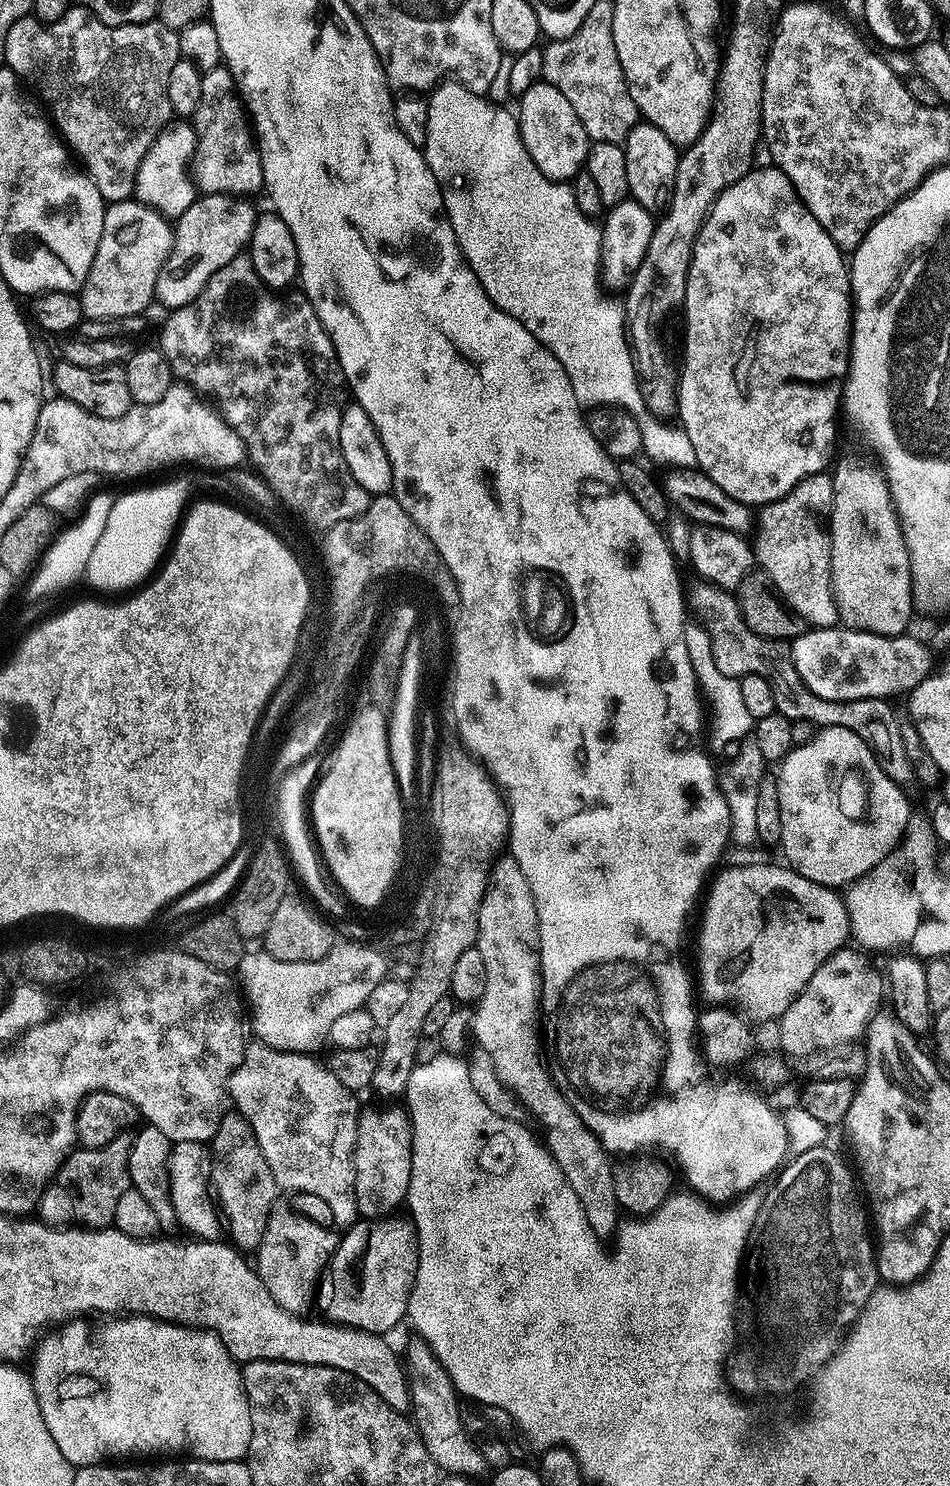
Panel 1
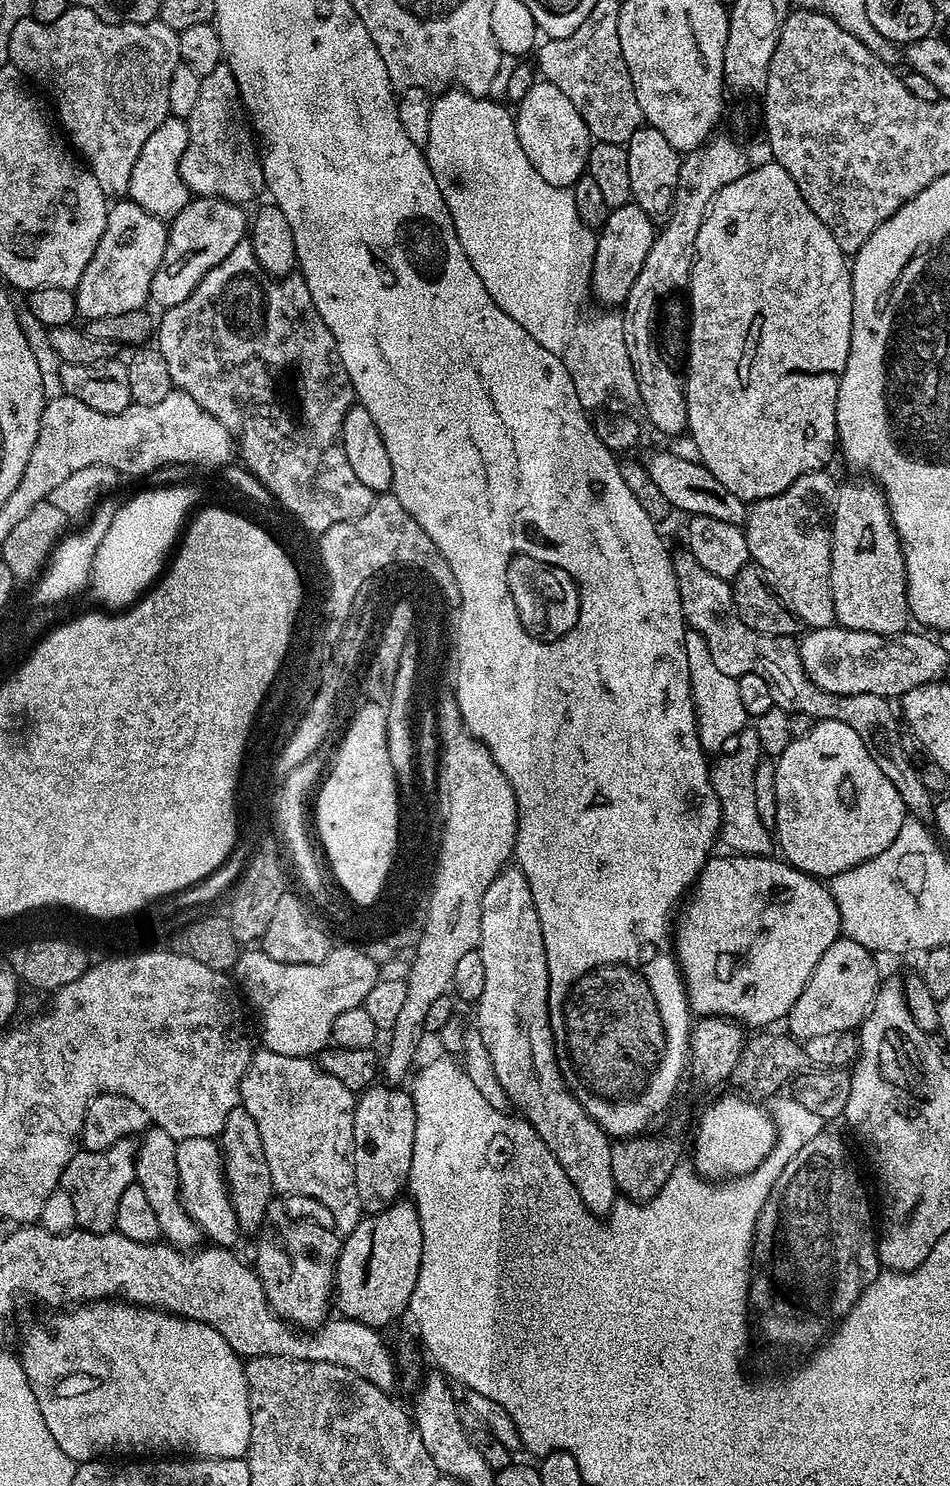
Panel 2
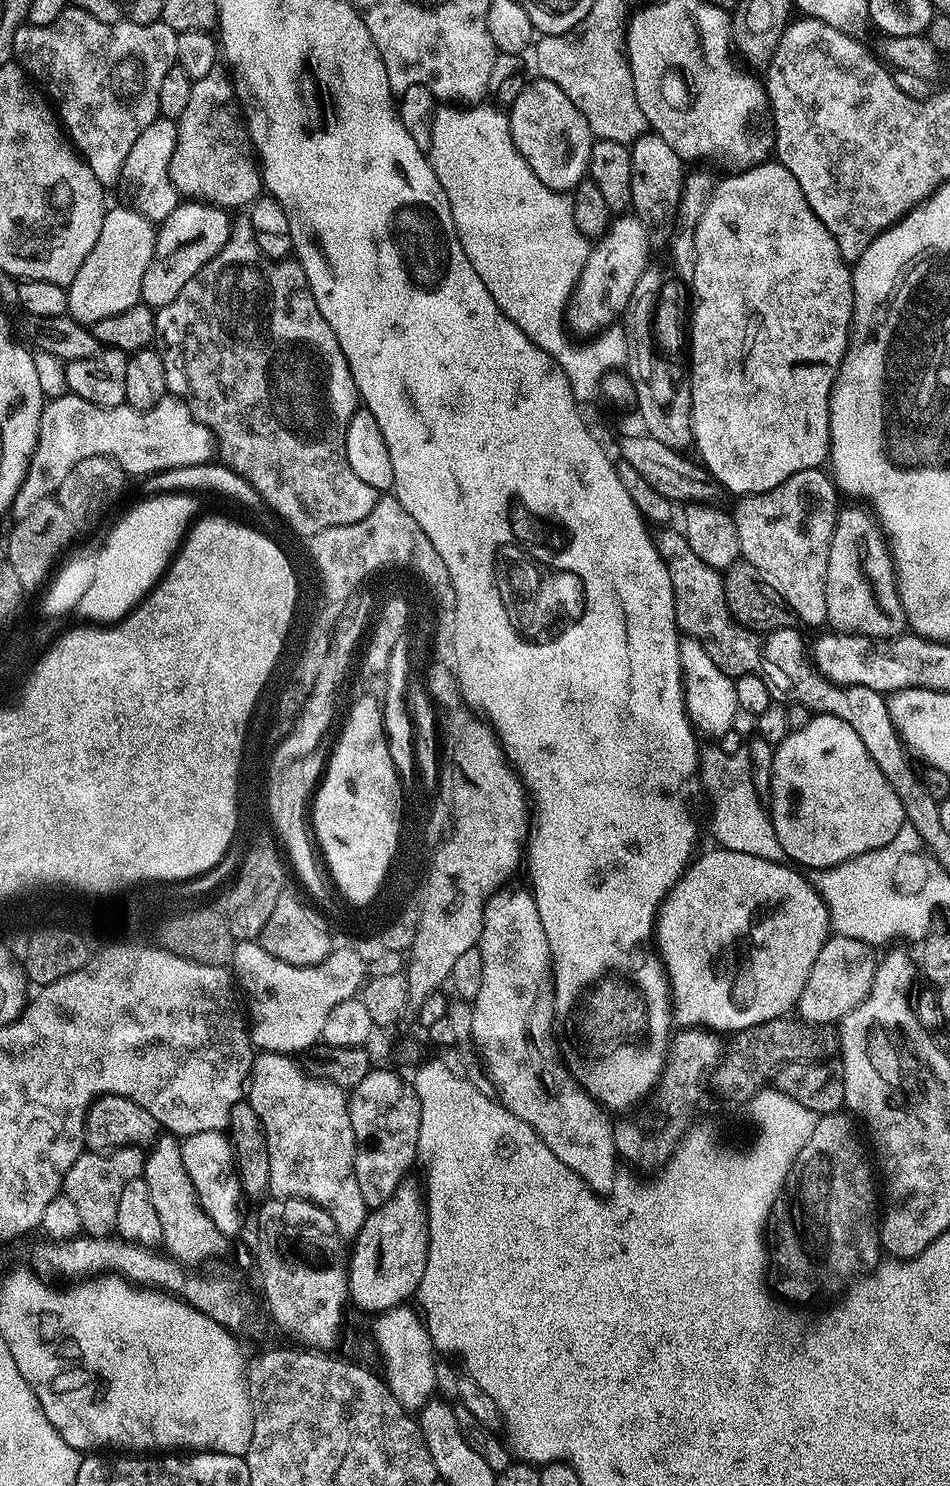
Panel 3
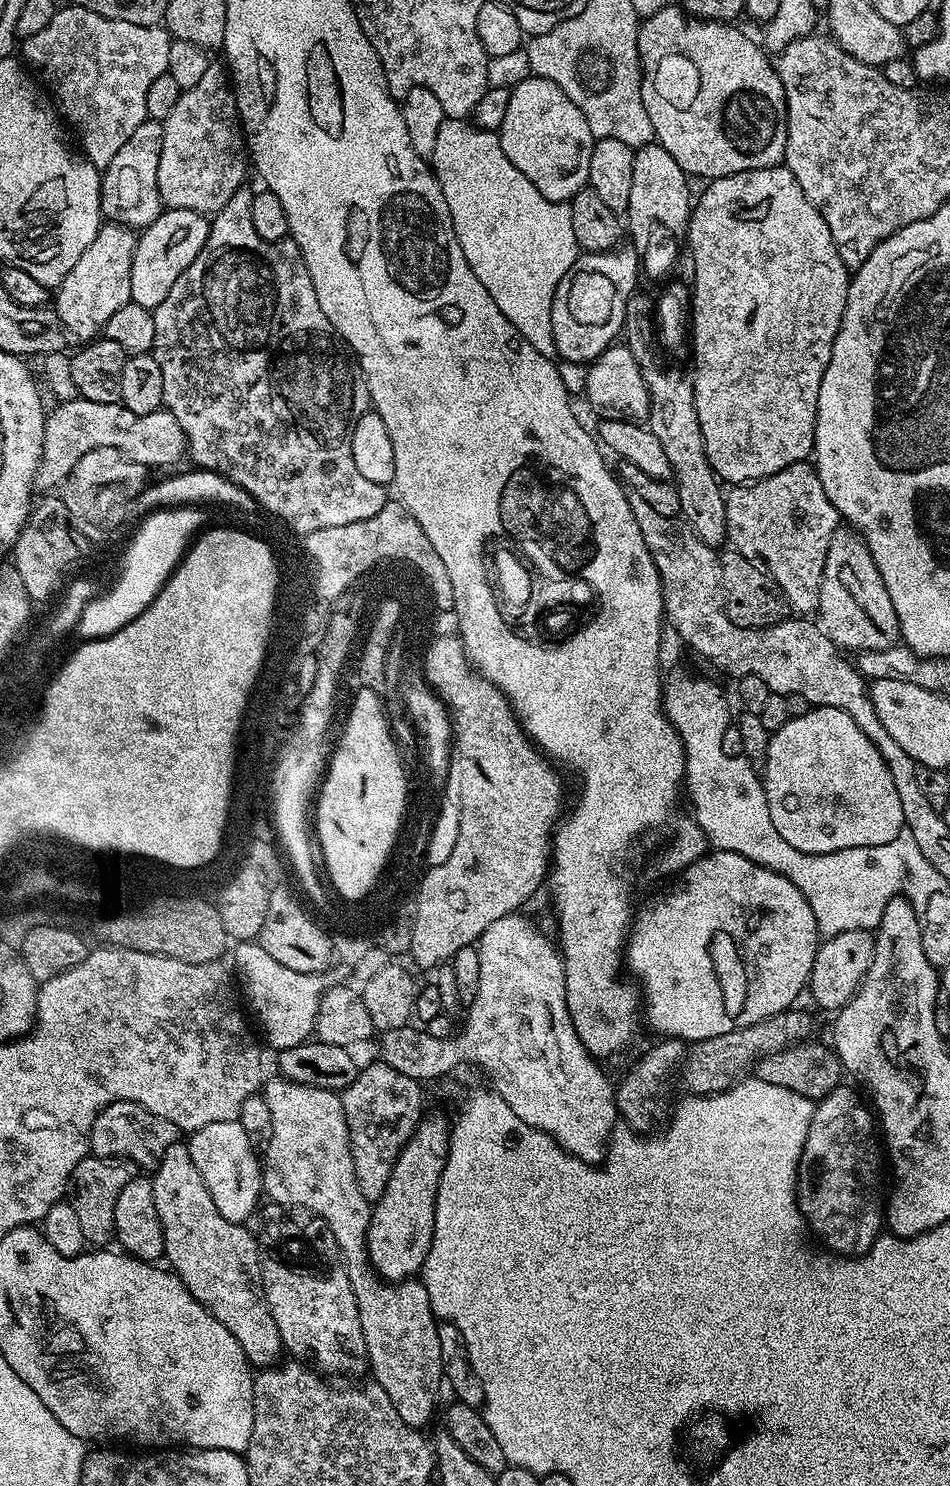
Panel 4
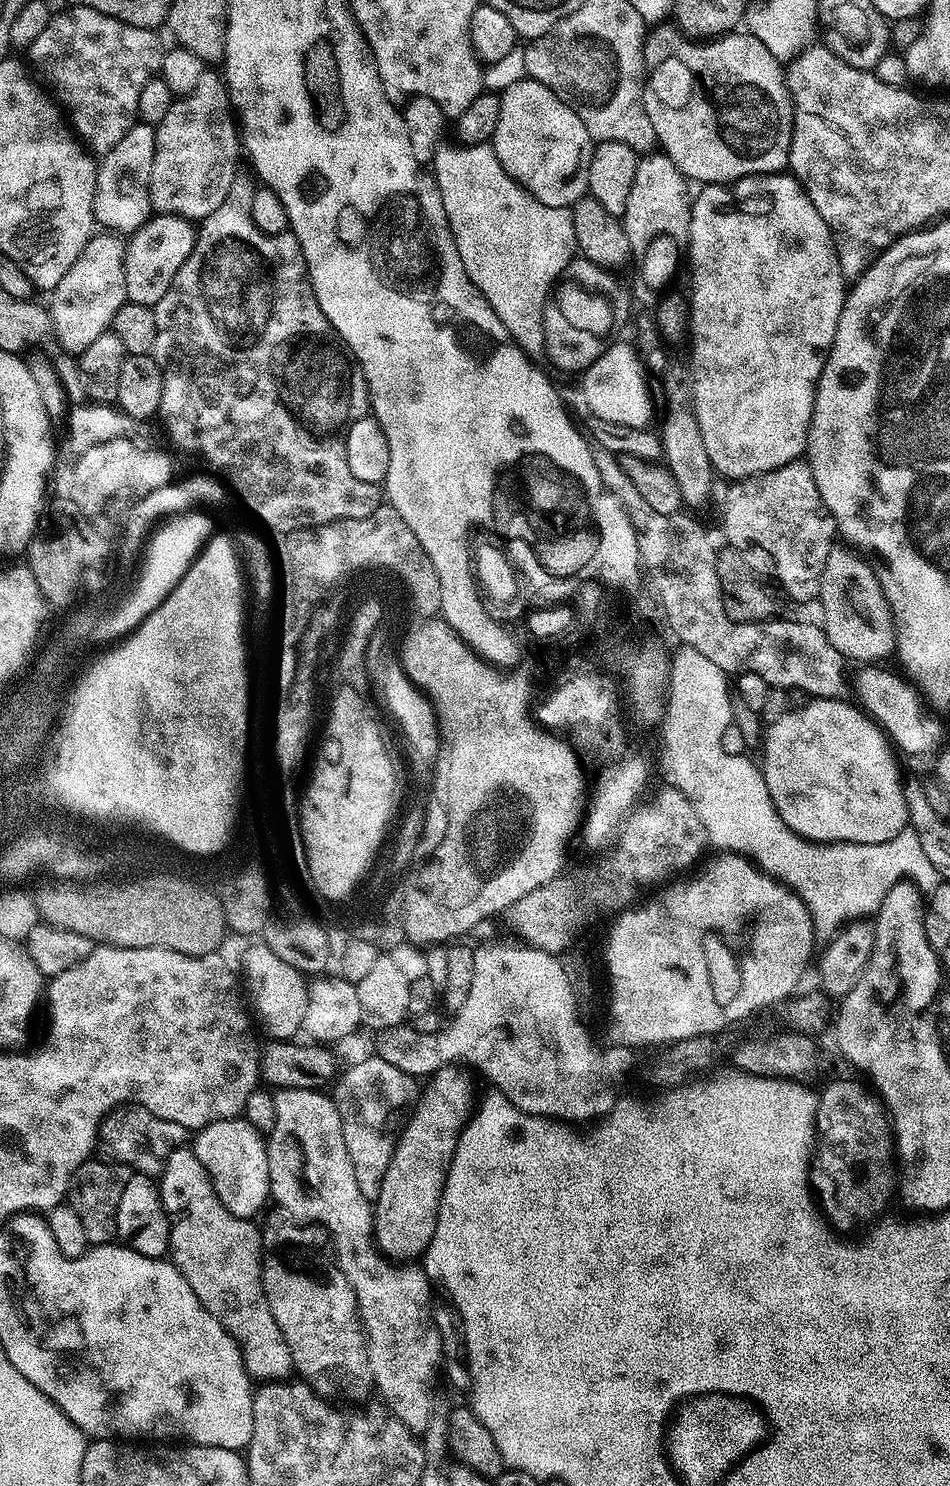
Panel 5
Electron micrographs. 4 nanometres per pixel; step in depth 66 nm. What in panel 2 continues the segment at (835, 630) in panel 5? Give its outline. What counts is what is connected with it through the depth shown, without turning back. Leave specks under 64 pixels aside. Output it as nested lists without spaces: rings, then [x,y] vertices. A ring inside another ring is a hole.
[[[841,483],[836,490],[836,499],[830,517],[832,525],[832,601],[834,602],[834,614],[836,615],[836,624],[841,628],[849,628],[852,631],[866,631],[887,638],[896,638],[909,627],[907,624],[910,624],[908,590],[904,582],[904,575],[906,574],[904,552],[900,548],[900,539],[896,533],[896,527],[892,525],[892,516],[888,513],[888,504],[884,501],[883,491],[871,483],[868,484]]]

